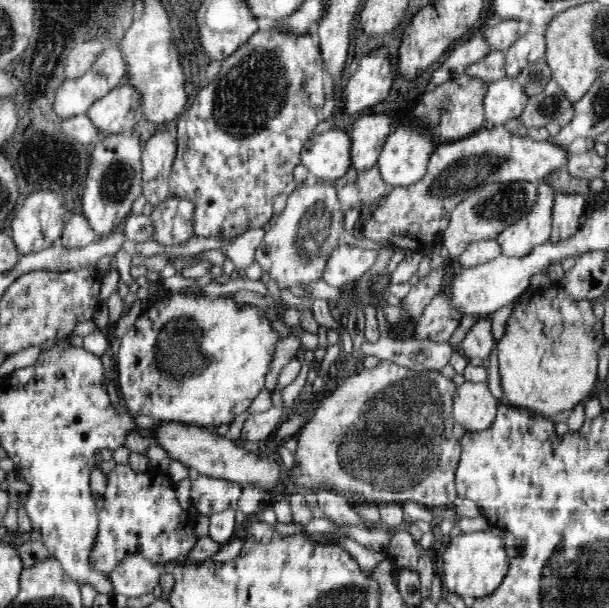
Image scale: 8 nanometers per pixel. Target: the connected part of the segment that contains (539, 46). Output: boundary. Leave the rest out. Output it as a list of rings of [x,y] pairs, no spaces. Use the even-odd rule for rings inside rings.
[[[534,31],[524,33],[504,51],[505,75],[516,78],[525,67],[532,65],[541,57],[545,57],[545,51],[545,34],[534,33]]]

